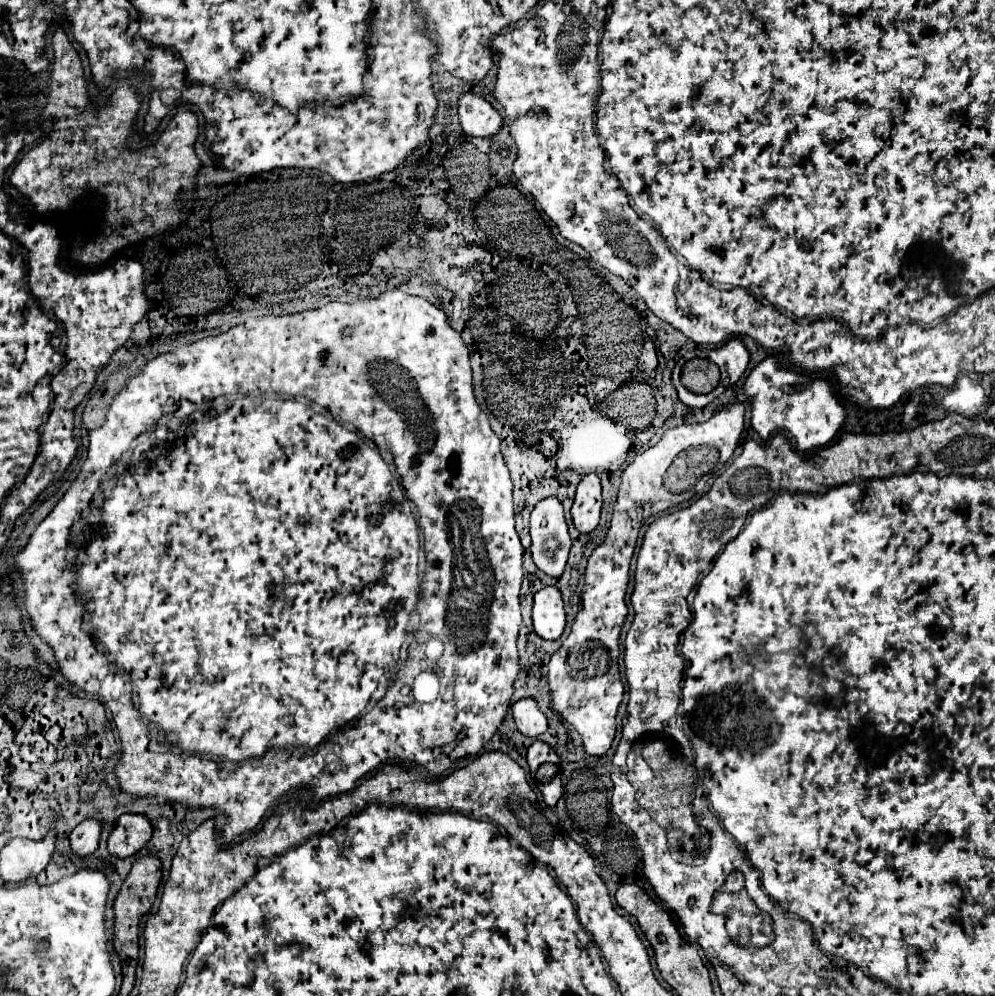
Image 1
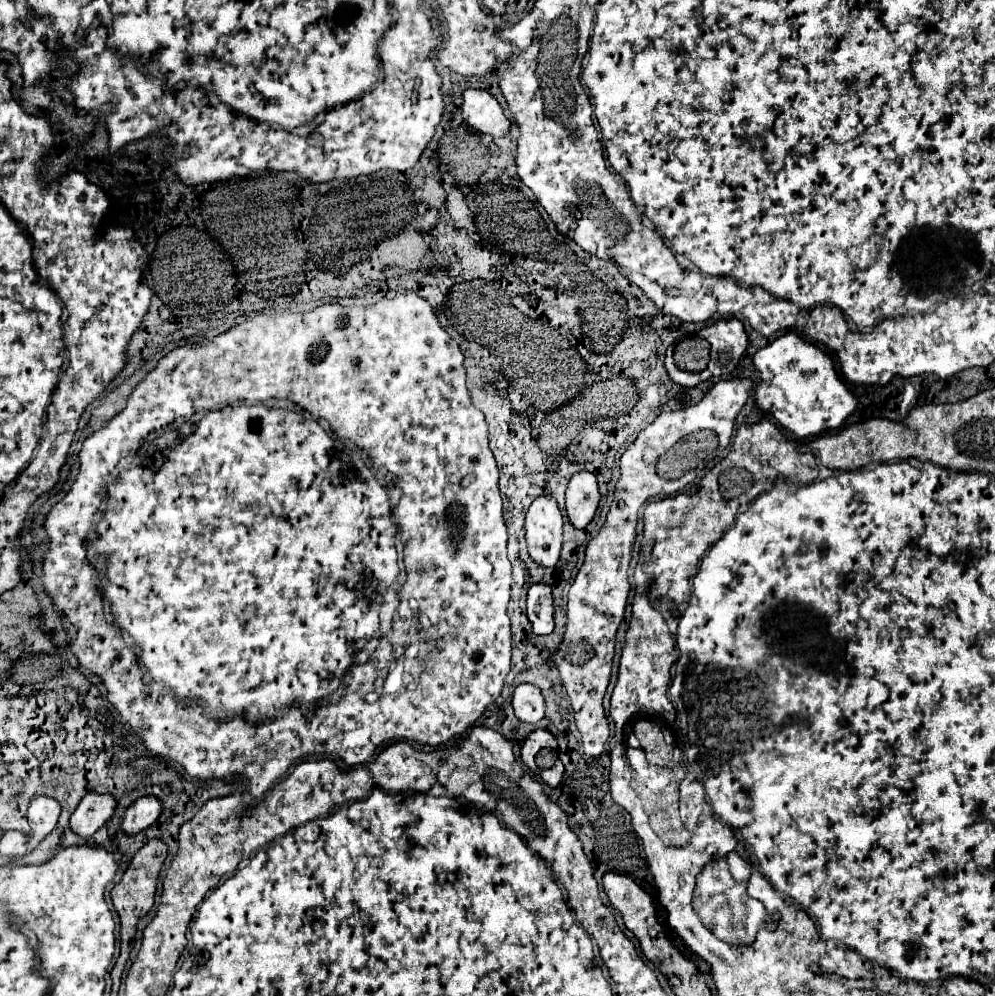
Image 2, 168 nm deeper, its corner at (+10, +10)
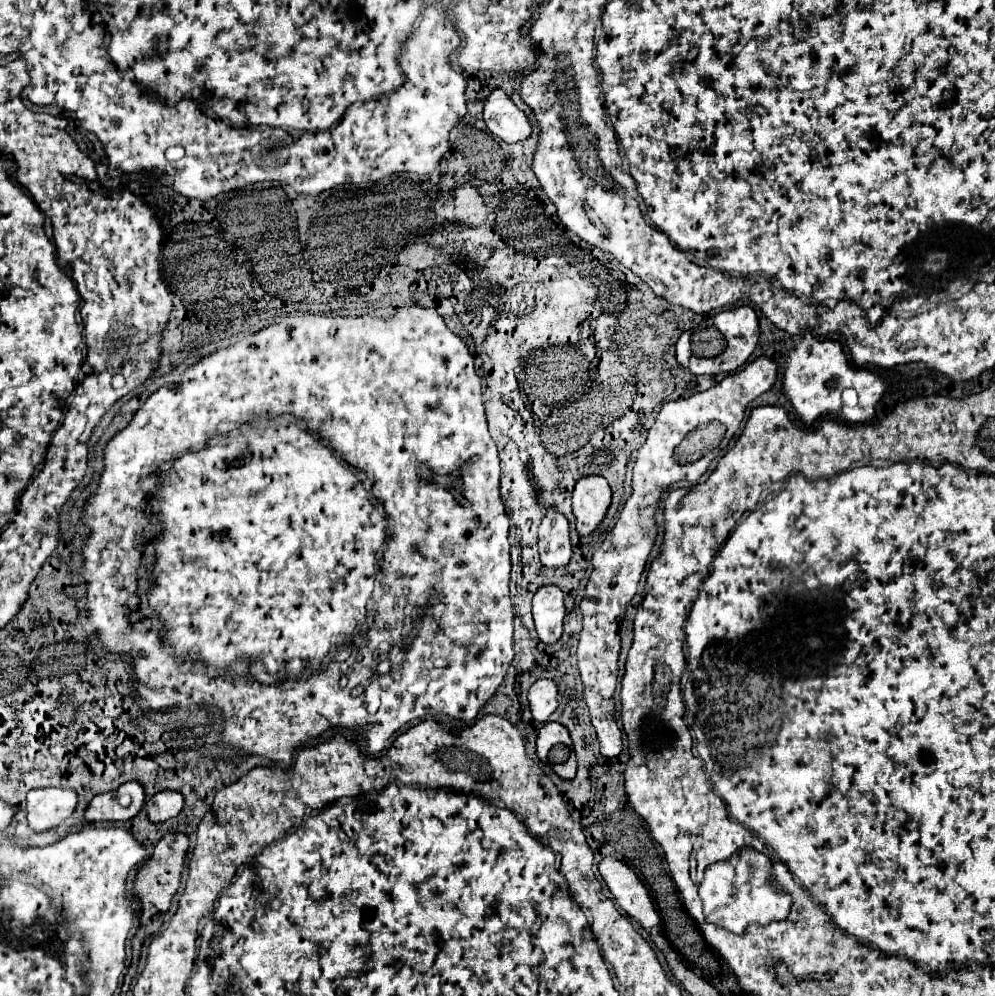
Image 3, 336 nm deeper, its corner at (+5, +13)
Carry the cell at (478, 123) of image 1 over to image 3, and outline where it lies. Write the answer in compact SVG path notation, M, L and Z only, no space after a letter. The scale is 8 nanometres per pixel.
M493 90L483 102L483 120L487 130L503 142L521 142L531 134L527 116L511 102L503 90Z

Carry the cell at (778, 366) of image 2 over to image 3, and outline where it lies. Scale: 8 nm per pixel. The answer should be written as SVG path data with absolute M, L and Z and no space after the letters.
M811 332L787 354L783 372L783 394L789 398L795 414L811 426L817 418L837 416L845 422L865 422L875 414L875 406L885 392L885 382L869 372L849 366L839 342L817 340Z

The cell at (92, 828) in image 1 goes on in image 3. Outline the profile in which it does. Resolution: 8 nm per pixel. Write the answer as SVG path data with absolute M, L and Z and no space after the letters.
M125 782L117 792L97 794L85 810L87 822L117 822L133 818L145 800L143 786L139 782Z

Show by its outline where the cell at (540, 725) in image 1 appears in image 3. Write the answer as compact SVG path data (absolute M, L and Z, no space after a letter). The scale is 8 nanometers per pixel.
M537 680L529 690L529 708L535 720L547 722L557 708L557 686L553 680Z

